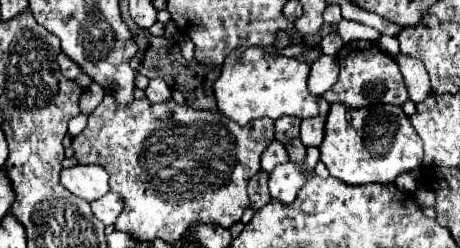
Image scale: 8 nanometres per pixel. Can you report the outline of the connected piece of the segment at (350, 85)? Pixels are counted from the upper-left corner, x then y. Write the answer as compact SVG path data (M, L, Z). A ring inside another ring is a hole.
M352 41L336 53L336 59L340 63L340 77L334 83L334 89L328 89L322 95L322 99L328 103L342 103L350 109L360 109L376 103L402 105L408 99L408 91L396 61L380 49L378 41Z

